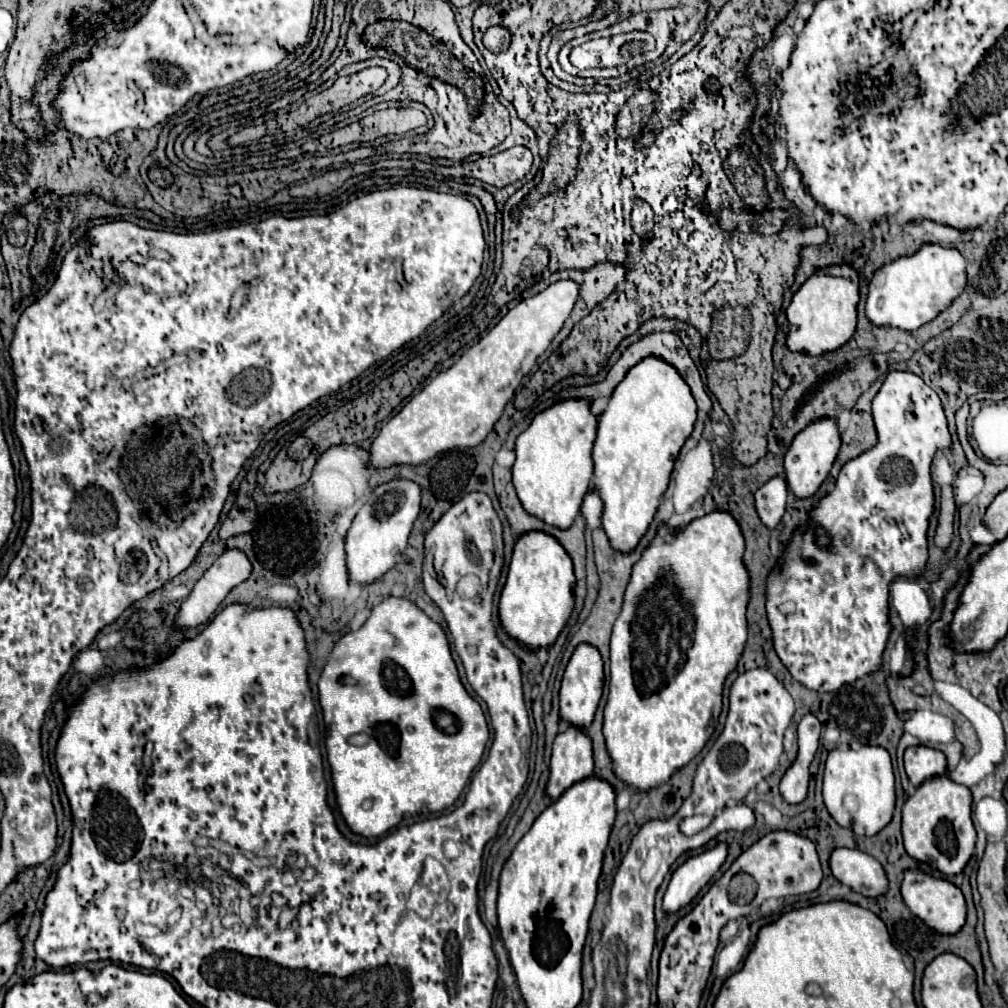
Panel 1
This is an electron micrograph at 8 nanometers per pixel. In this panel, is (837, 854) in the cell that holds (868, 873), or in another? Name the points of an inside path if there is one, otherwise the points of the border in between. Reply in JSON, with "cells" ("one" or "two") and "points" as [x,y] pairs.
{"cells":"one","points":[[854,859]]}

